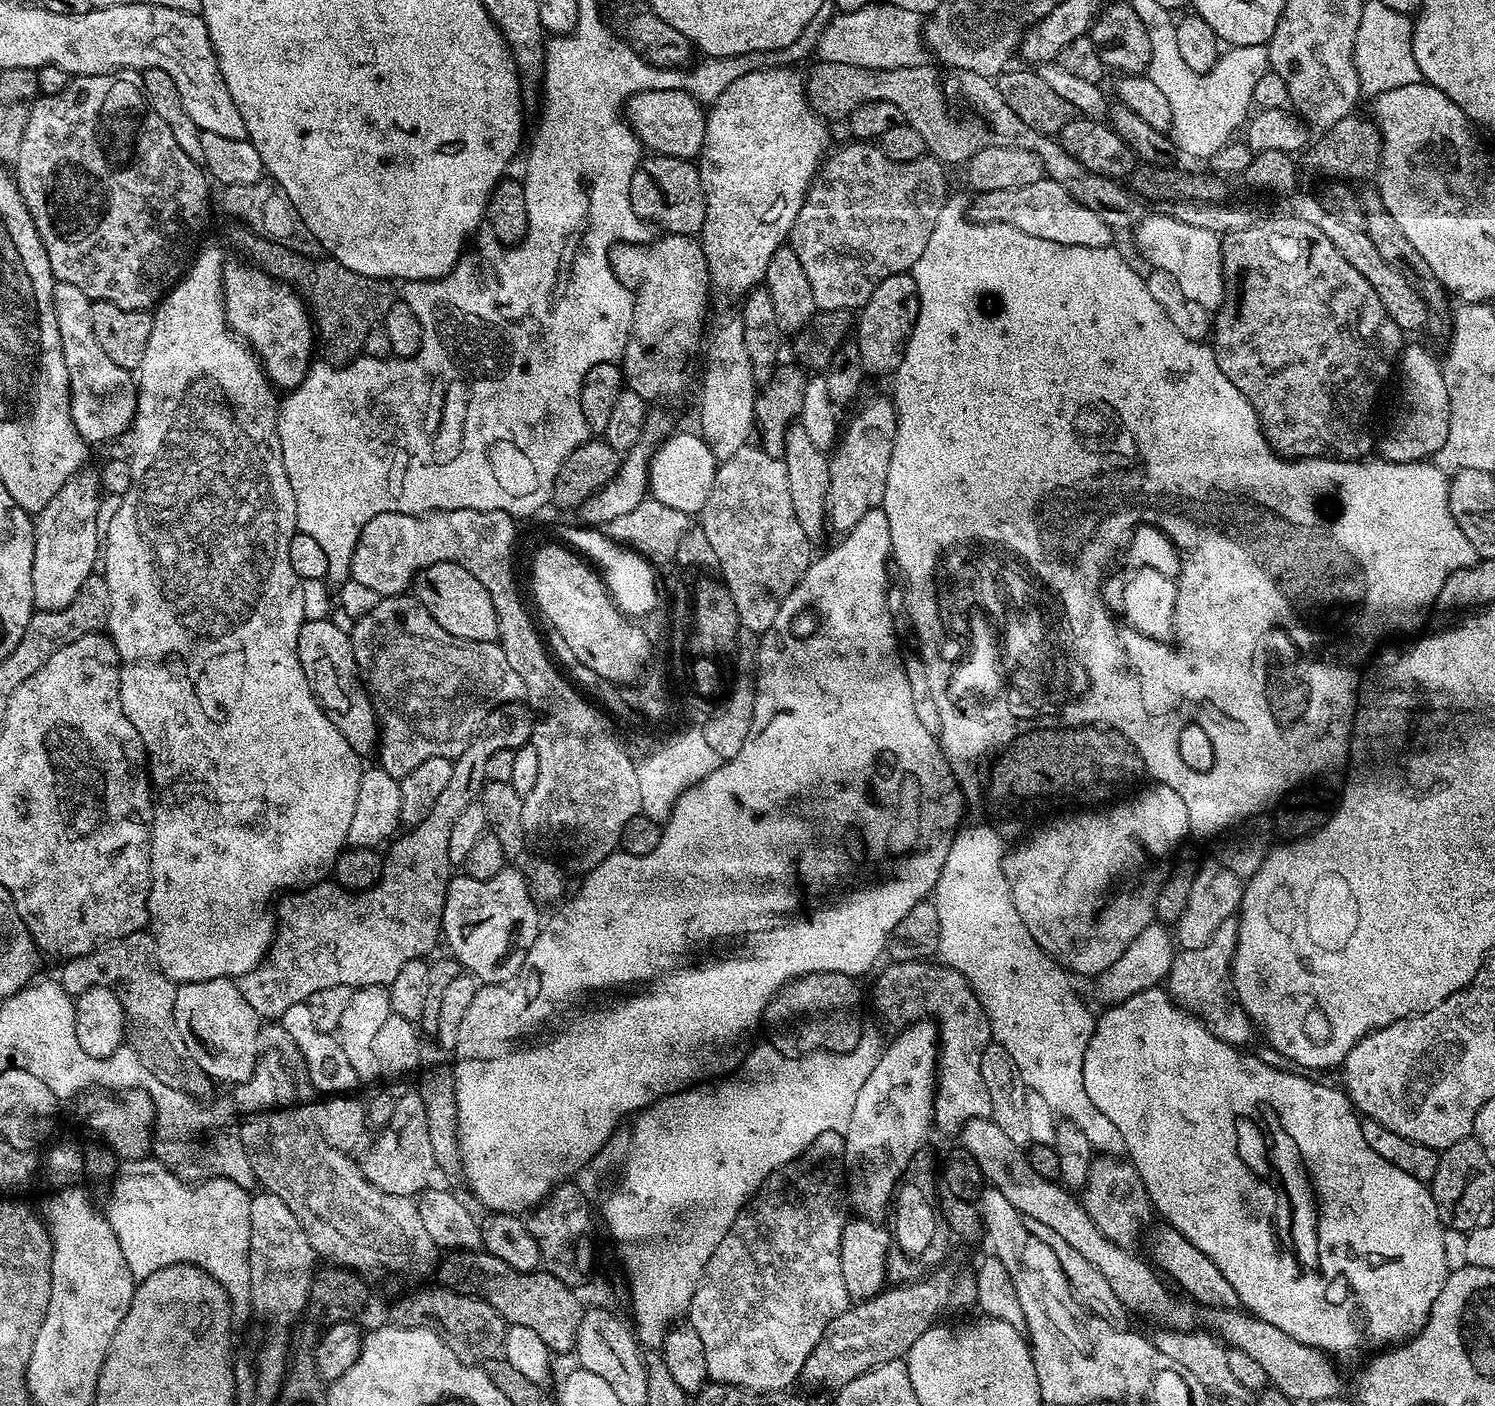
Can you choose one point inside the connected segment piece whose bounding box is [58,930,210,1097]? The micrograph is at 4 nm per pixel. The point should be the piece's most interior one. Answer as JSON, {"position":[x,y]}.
{"position":[128,967]}

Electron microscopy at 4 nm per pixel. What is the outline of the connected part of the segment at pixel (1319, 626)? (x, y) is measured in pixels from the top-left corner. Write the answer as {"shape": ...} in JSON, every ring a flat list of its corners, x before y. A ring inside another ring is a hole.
{"shape":[[955,194,949,195,945,199,942,214,938,214,938,222,934,226,934,231,930,233,930,242,926,242,926,250,922,250,922,258,918,258,918,262,911,270,918,290,920,309,918,310,918,318,912,327,912,332,908,336,908,345,904,351,902,362,895,370,894,379,896,381,893,382,892,393,890,393,891,399,896,405,898,430,892,443,890,471,886,474,886,494,884,495,882,507,887,520,890,521,891,559,894,561,895,567,896,564,897,569,900,570,907,567,928,567,935,562,946,562,952,554,958,554,960,556,958,566,968,568,978,576,978,580,972,582,972,588,974,588,972,594,966,594,966,602,974,602,974,604,980,606,980,612,984,614,984,624,986,624,988,632,992,632,992,644,1002,642,1002,646,1000,646,1002,660,1006,658,1006,660,1012,662,1014,656,1018,658,1018,654,1022,654,1020,660,1016,660,1018,664,1002,664,1000,696,996,698,996,706,982,706,974,714,956,714,954,706,948,704,946,698,942,696,940,684,936,684,936,682,940,682,940,676,942,676,942,674,936,674,936,670,946,668,958,656,958,648,952,646,952,644,918,644,918,652,924,661,927,677,930,680,930,692,934,696,935,705,938,706,939,721,941,722,941,730,938,735,940,748,944,751,944,757,950,766,950,770,956,775,956,781,964,795,965,805,972,806,972,804,978,803,979,800,981,803,982,772,980,776,980,763,988,755,991,757,993,754,1007,748,1013,740,1023,736,1025,732,1031,732,1037,728,1091,728,1099,726,1113,728,1114,731,1121,732,1138,750,1147,775,1149,777,1152,775,1151,779,1155,783,1170,786,1170,790,1174,790,1181,796,1182,802,1186,802,1188,831,1193,837,1195,835,1214,835,1213,837,1215,837,1217,834,1223,833,1225,830,1231,829,1249,818,1259,817,1263,813,1260,811,1267,804,1269,806,1275,805,1277,801,1287,796,1289,792,1299,789,1305,782,1315,781,1312,780,1315,776,1328,776,1331,772,1338,771,1343,766,1344,760,1346,764,1349,759,1352,719,1356,717,1358,672,1356,676,1355,670,1350,665,1340,664,1340,660,1336,656,1327,656,1324,653,1323,644,1372,644,1375,640,1390,635,1391,632,1413,631,1412,633,1415,633,1417,630,1423,629,1425,627,1424,615,1428,611,1429,615,1435,609,1438,594,1442,594,1442,586,1446,586,1446,578,1458,570,1477,563,1478,557,1474,546,1470,546,1470,538,1466,538,1466,534,1462,534,1462,526,1458,526,1458,522,1450,510,1450,502,1448,501,1449,473,1444,473,1438,465,1432,464,1436,462,1403,464,1402,462,1390,462,1383,458,1375,458,1376,460,1372,460,1373,458,1361,458,1359,460,1285,458,1273,452,1270,445,1268,445,1267,438,1264,437,1263,430,1260,428,1260,419,1254,410,1254,406,1250,406,1250,402,1244,397,1242,390,1238,390,1238,386,1234,386,1234,382,1230,382,1230,378,1226,378,1226,374,1222,374,1222,370,1216,361,1215,352,1207,343,1183,337,1174,328,1170,318,1167,317,1166,311,1148,291,1145,277,1141,274,1139,276,1124,261,1123,254,1115,252,1114,249,1115,247,1112,246,1107,248,1062,246,1058,242,1046,242,1046,238,1030,238,1030,234,1022,234,1022,230,1014,230,1014,226,977,224,966,218,965,201,963,204],[1140,530,1144,534,1140,534,1138,540,1144,540,1144,546,1152,546,1152,544,1146,544,1146,534,1158,532,1160,536,1164,536,1170,542,1170,546,1172,546,1172,550,1176,554,1176,562,1178,562,1178,588,1172,588,1170,622,1166,625,1166,629,1161,630,1158,636,1148,634,1142,628,1134,626,1128,612,1124,610,1124,606,1120,602,1120,578,1128,578,1128,584,1130,584,1134,580,1134,576,1138,574,1138,568,1130,560,1130,548,1132,548,1132,544,1134,544],[1188,731,1204,732,1203,739,1206,743,1216,744,1216,764,1212,764,1212,772,1208,772,1208,776,1196,776,1196,772,1188,772,1188,768,1184,768,1184,760,1180,760,1180,756,1176,756,1176,747,1185,739,1184,732]]}

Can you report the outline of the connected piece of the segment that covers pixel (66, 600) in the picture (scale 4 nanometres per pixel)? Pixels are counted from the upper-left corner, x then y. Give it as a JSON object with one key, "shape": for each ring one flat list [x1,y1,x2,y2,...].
{"shape":[[85,466,68,477,68,481,46,502,41,512,35,513,34,566,32,567,33,609,62,610,74,602,74,594,82,590,82,582,93,575,102,552,102,528,96,525,100,516,100,477]]}

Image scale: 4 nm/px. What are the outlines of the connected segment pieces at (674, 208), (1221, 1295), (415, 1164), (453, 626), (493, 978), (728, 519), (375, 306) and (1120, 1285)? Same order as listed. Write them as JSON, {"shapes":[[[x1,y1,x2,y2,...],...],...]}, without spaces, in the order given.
{"shapes":[[[645,155,630,182,630,190,632,191,634,210,639,212,642,219,653,225,659,226,661,224,665,233,674,236,695,237,706,222,706,198,702,190,702,178,699,167,693,161,674,158,673,156]],[[1160,1222,1160,1225,1149,1234,1148,1252,1152,1255,1151,1263,1173,1285,1176,1283,1185,1292,1181,1293,1189,1301,1195,1302,1201,1309,1230,1308,1236,1310,1241,1307,1238,1294,1234,1294,1234,1286,1230,1286,1230,1282,1226,1282,1226,1278,1222,1278,1222,1270,1218,1270,1218,1266,1214,1266,1214,1262,1210,1262,1210,1258,1206,1258,1206,1254,1202,1254,1202,1250,1198,1250,1198,1246,1191,1244,1171,1224]],[[419,1091,400,1096,394,1106,391,1122,375,1133,376,1141,367,1145,368,1153,359,1157,364,1177,386,1194,415,1197,433,1183,432,1172,437,1171,434,1146,430,1146,430,1126,426,1124,426,1106,422,1106]],[[434,562,419,573,414,584,415,599,454,638,466,638,474,642,495,641,500,635,500,615,492,601,492,595,462,566,454,562]],[[512,866,504,867,489,880,470,878,467,874,453,875,448,881,448,893,442,914,443,943,448,943,449,950,447,951,461,965,463,971,475,976,481,985,505,984,507,980,514,979,518,970,522,970,522,962,530,946,534,946,534,938,538,938,540,933,542,915,540,916,536,905,538,905,538,900,533,895,529,877,515,872]],[[746,443,742,450,719,461,710,498,698,513,698,524,714,546,719,575,734,598,741,625,762,634,778,618,786,594,798,586,812,565,814,544,794,514,783,459,770,458,763,446,752,447]],[[236,226,232,232,232,244,240,252,245,252,247,259,251,263,260,267,269,275,275,277,289,286,294,285,295,291,310,305,311,315,314,317,314,328,318,333,318,344,324,347,324,352,329,361,332,362,352,362,363,353,366,334,377,327,383,321,386,313,390,310,392,304,397,303,398,292,396,292,391,283,387,280,379,280,366,274,358,274,358,270,349,270,342,266,342,262,331,258,309,258,302,256,298,252,292,252,286,246,276,244,266,237,253,232,251,228]],[[974,1118,960,1127,958,1139,959,1147,965,1148,973,1155,974,1162,978,1162,978,1170,982,1170,985,1181,991,1187,1002,1190,1010,1206,1014,1206,1014,1210,1018,1210,1025,1221,1042,1222,1042,1226,1054,1230,1069,1246,1074,1246,1074,1250,1078,1250,1078,1254,1082,1254,1082,1258,1086,1258,1086,1262,1095,1266,1102,1273,1102,1278,1110,1282,1110,1290,1114,1290,1118,1302,1125,1309,1131,1313,1137,1312,1140,1316,1149,1316,1168,1330,1188,1330,1195,1325,1192,1323,1196,1320,1197,1309,1187,1299,1175,1300,1168,1293,1169,1285,1146,1260,1144,1262,1134,1253,1127,1252,1123,1243,1106,1238,1086,1214,1081,1201,1077,1197,1075,1200,1072,1197,1075,1195,1057,1181,1047,1180,1042,1178,1042,1174,1037,1174,1034,1166,1030,1166,1027,1151,1015,1145,994,1121,990,1118]]]}

